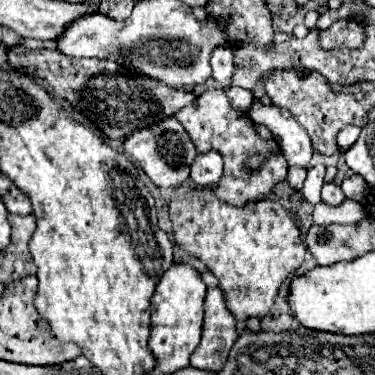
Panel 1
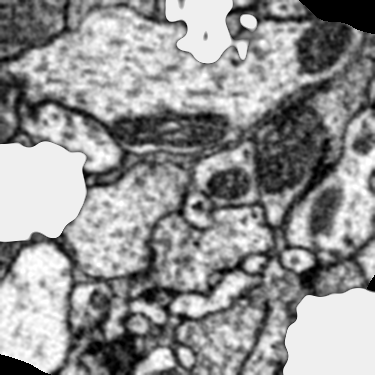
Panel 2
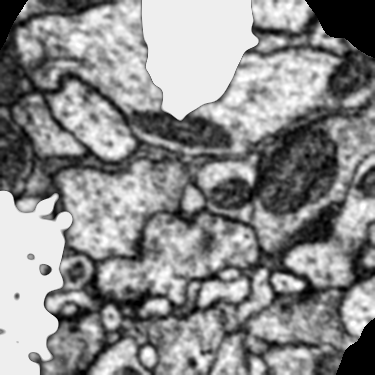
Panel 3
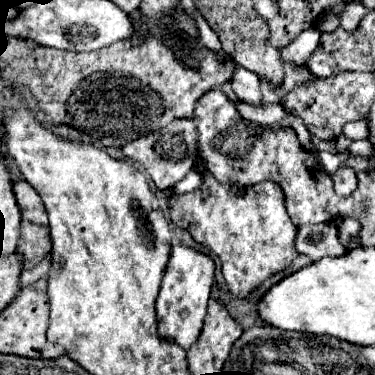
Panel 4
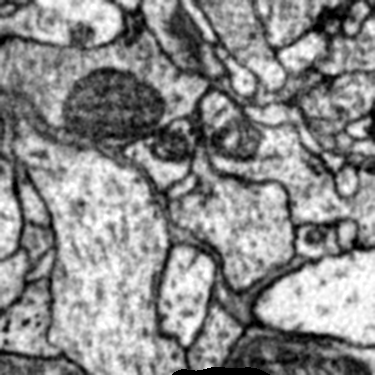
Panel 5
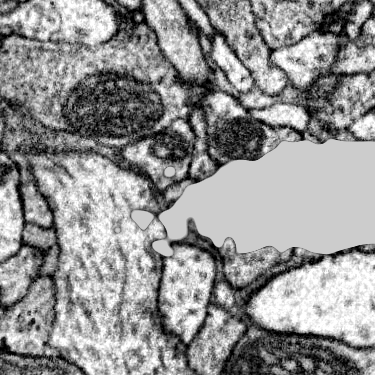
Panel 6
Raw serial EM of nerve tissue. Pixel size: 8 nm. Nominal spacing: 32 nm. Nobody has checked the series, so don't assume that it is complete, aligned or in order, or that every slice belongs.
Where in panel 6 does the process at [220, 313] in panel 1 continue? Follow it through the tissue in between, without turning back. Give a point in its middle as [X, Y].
[208, 355]

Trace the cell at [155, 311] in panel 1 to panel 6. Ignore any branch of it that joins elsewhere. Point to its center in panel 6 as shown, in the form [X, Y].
[188, 282]

